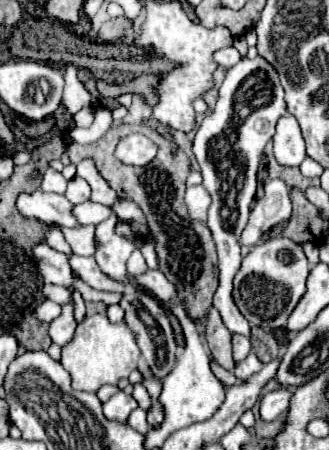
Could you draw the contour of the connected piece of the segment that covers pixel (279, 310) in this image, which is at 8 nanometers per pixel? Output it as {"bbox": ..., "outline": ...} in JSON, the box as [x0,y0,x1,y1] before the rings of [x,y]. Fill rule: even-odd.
{"bbox":[234,236,310,330],"outline":[[[284,236],[270,238],[242,260],[242,268],[234,278],[234,302],[252,326],[260,326],[264,330],[282,328],[306,292],[308,272],[310,262],[306,260],[300,244]]]}

